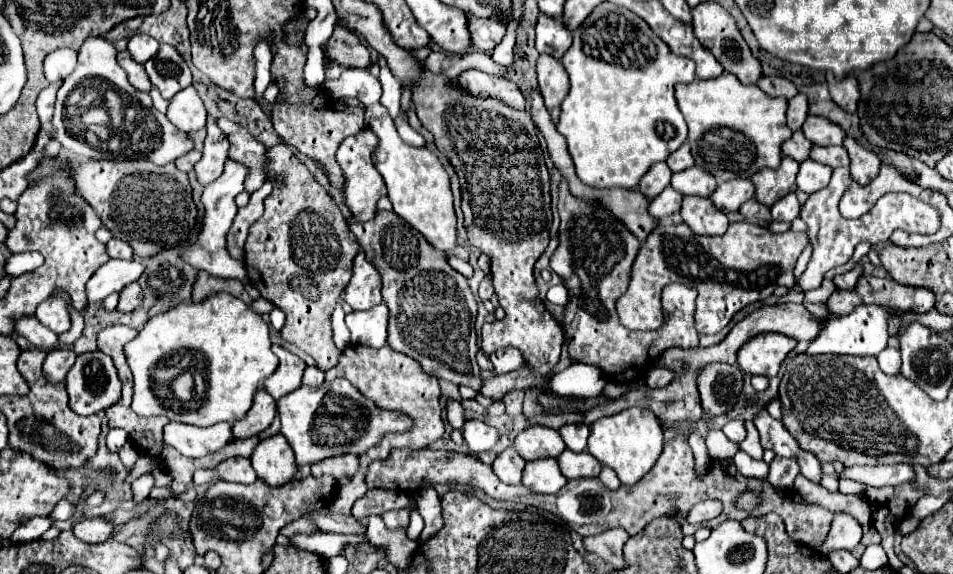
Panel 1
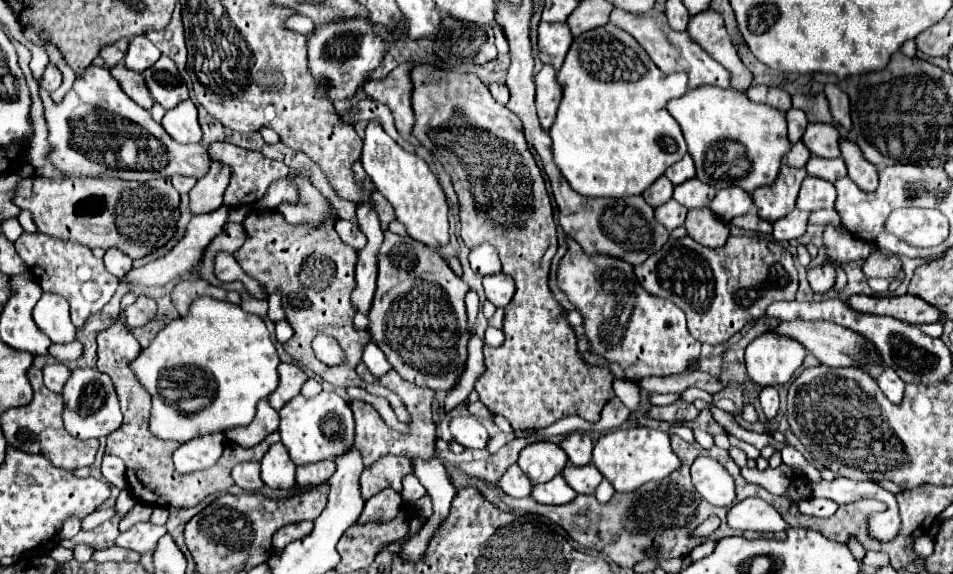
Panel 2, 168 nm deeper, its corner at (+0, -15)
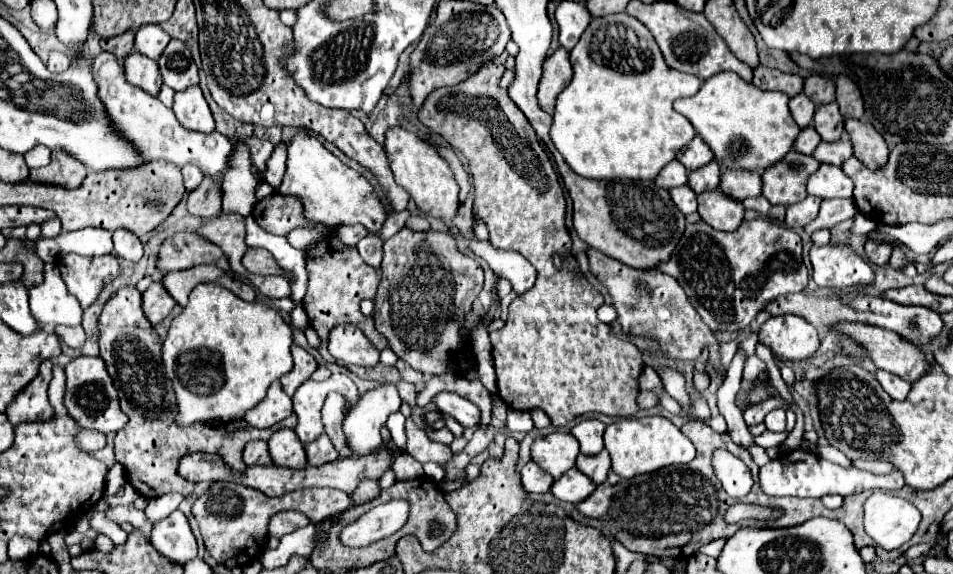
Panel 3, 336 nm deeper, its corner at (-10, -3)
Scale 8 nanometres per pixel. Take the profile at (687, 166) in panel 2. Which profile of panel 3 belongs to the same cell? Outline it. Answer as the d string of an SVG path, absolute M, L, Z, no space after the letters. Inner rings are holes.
M696 135L696 137L678 153L676 159L678 159L688 171L694 171L694 169L700 169L700 167L708 165L708 163L714 159L714 155L712 155L710 147Z

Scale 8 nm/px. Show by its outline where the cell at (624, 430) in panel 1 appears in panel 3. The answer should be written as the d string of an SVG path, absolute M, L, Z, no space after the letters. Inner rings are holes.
M642 417L642 419L622 419L606 427L604 449L610 453L612 471L622 479L632 479L642 473L652 473L660 467L690 463L696 455L692 441L682 435L682 431L664 417Z

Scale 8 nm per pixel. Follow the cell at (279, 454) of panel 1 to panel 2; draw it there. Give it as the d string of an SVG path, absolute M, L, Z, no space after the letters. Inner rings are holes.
M274 443L260 461L262 481L272 489L290 489L296 485L294 473L296 465L292 463L284 443Z

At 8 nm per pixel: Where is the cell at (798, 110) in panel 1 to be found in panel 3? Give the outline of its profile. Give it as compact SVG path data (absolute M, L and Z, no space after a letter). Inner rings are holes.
M804 93L790 99L790 113L792 113L794 121L800 125L800 129L804 129L812 123L814 111L816 111L816 105Z

